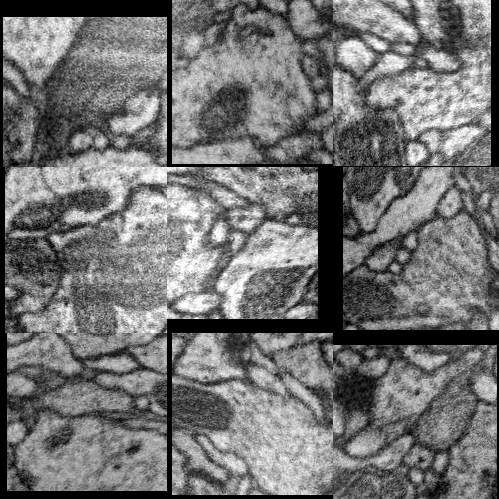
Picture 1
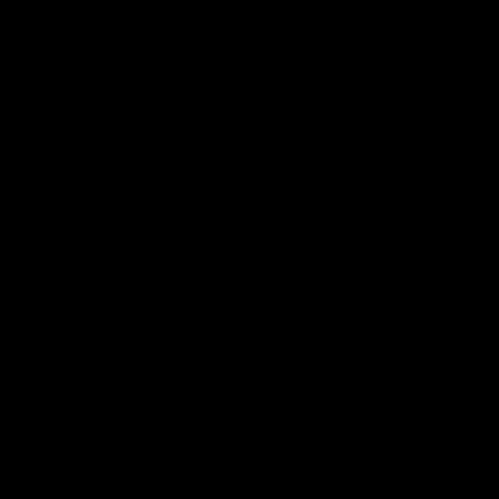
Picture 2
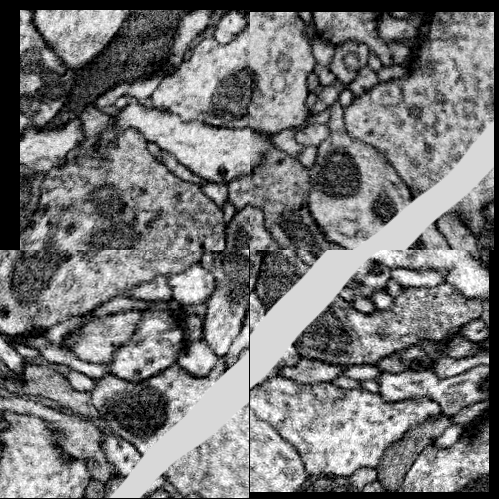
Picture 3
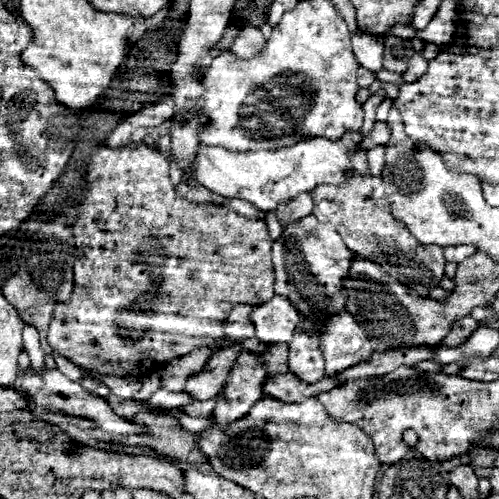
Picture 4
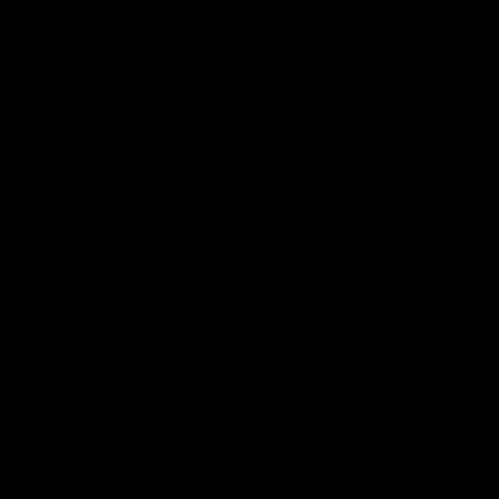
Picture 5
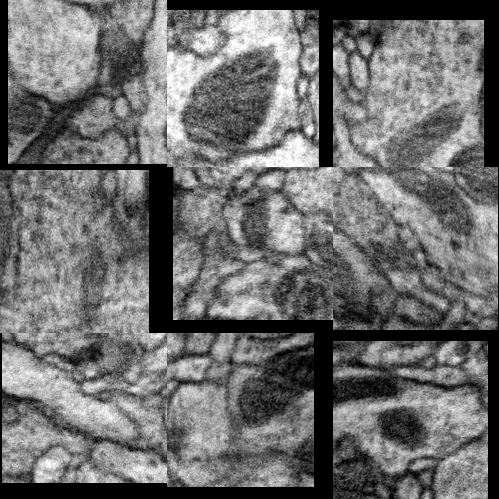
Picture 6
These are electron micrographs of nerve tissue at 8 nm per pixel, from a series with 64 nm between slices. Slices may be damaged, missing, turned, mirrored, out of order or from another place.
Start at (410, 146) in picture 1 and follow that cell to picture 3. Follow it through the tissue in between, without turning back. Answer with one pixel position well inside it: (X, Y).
(464, 245)

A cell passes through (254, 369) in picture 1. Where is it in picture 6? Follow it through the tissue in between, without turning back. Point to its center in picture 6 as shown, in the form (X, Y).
(188, 368)

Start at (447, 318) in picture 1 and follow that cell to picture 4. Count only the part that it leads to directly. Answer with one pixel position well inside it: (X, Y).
(394, 318)

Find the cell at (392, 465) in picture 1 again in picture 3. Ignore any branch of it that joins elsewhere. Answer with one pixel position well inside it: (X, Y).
(362, 477)

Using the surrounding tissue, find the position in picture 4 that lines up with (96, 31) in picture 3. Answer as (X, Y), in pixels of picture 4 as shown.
(93, 60)

